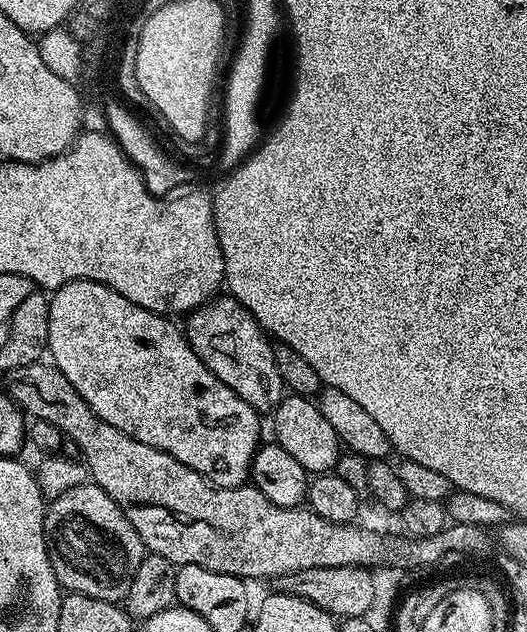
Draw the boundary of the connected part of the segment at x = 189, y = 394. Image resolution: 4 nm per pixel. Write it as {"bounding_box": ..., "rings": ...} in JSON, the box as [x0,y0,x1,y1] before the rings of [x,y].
{"bounding_box":[47,280,263,488],"rings":[[[72,280],[67,282],[62,288],[56,289],[48,297],[48,302],[49,343],[47,352],[48,355],[53,355],[51,363],[67,378],[67,382],[71,382],[71,386],[75,386],[75,390],[79,390],[83,402],[87,402],[87,406],[91,406],[91,410],[95,415],[103,418],[103,422],[115,426],[115,430],[123,430],[123,434],[127,434],[147,446],[155,446],[159,450],[171,454],[171,458],[183,462],[183,466],[195,470],[204,480],[216,484],[218,488],[239,488],[250,479],[249,468],[253,464],[253,456],[257,453],[257,449],[263,440],[263,437],[261,437],[262,417],[257,409],[247,402],[243,402],[243,398],[239,398],[239,394],[235,394],[235,390],[231,390],[223,382],[219,382],[217,375],[214,372],[209,372],[207,366],[203,366],[203,362],[195,354],[195,350],[191,350],[184,331],[178,325],[176,328],[169,321],[172,319],[168,315],[147,310],[143,306],[123,298],[123,294],[119,294],[105,284],[100,284],[94,280]]]}

